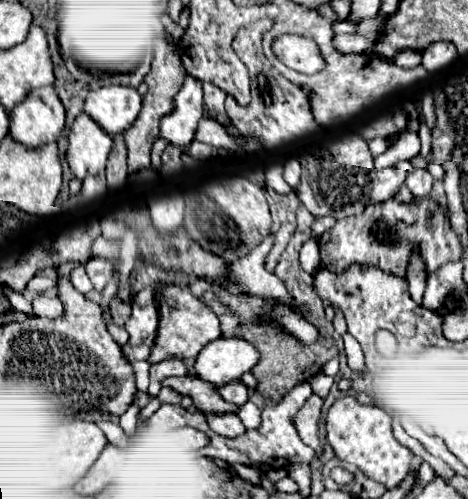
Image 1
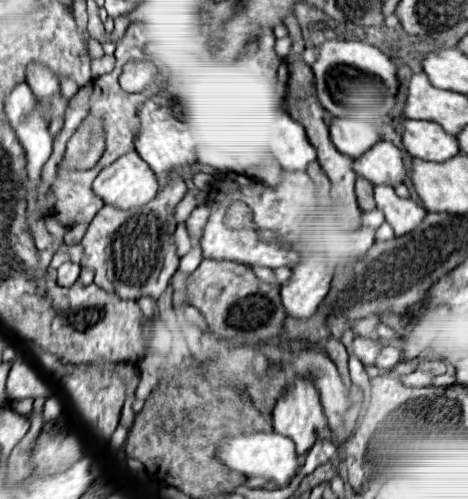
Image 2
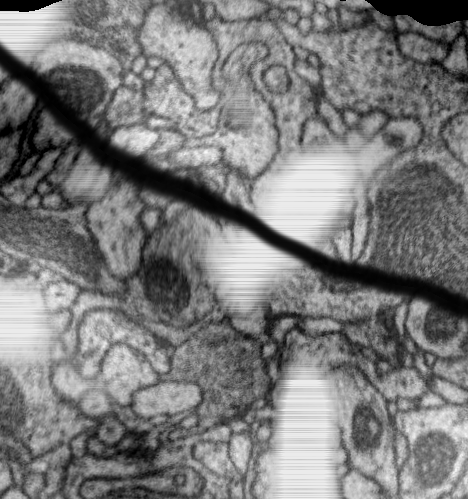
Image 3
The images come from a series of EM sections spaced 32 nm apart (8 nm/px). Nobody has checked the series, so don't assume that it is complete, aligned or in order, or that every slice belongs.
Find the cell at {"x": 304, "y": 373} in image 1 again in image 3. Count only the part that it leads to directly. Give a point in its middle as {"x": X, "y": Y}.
{"x": 214, "y": 358}

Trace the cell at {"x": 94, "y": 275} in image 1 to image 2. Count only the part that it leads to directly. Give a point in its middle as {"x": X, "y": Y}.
{"x": 368, "y": 351}

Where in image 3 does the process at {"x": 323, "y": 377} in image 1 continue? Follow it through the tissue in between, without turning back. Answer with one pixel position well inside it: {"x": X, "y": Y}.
{"x": 241, "y": 446}

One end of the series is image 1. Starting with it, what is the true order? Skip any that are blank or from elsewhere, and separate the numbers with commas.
1, 2, 3

